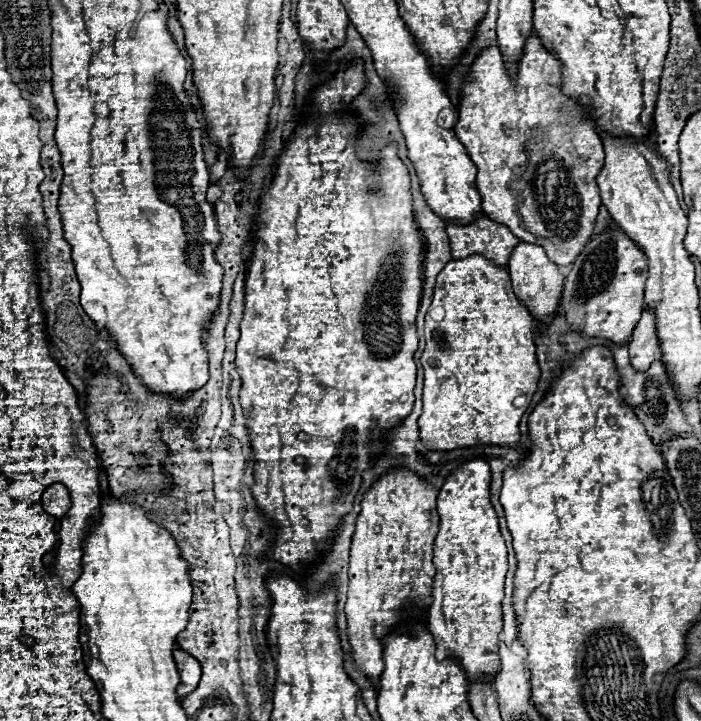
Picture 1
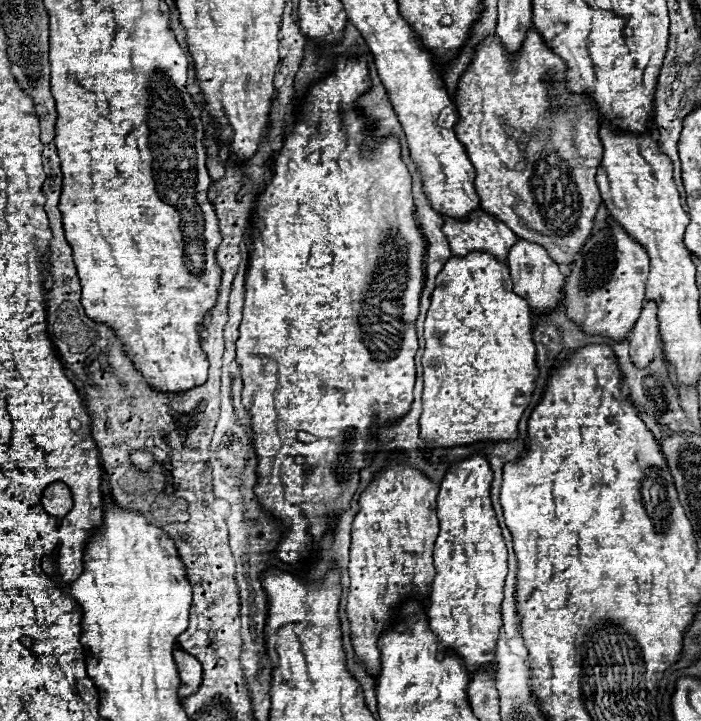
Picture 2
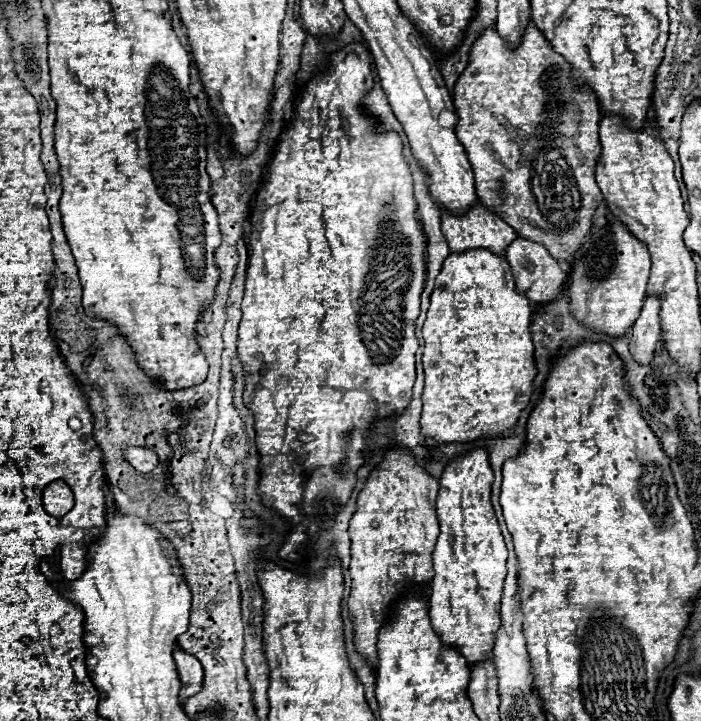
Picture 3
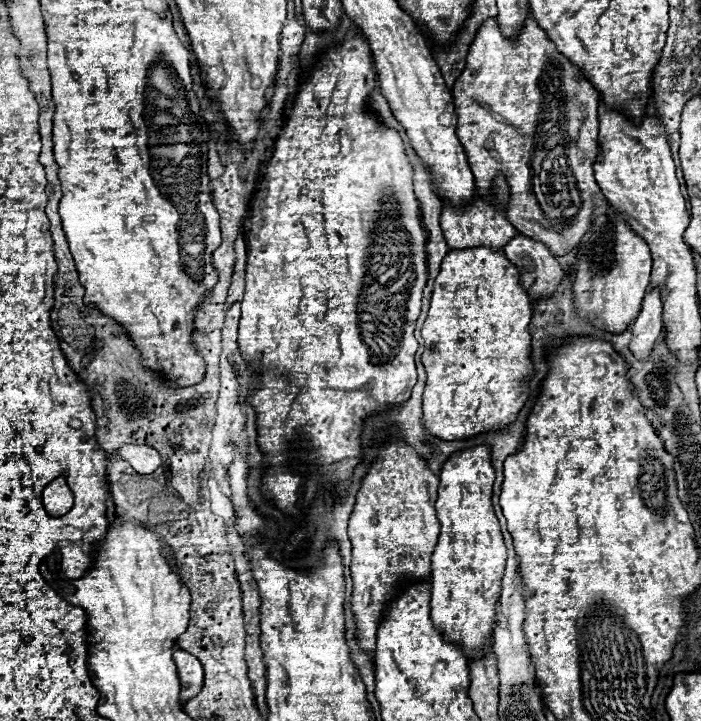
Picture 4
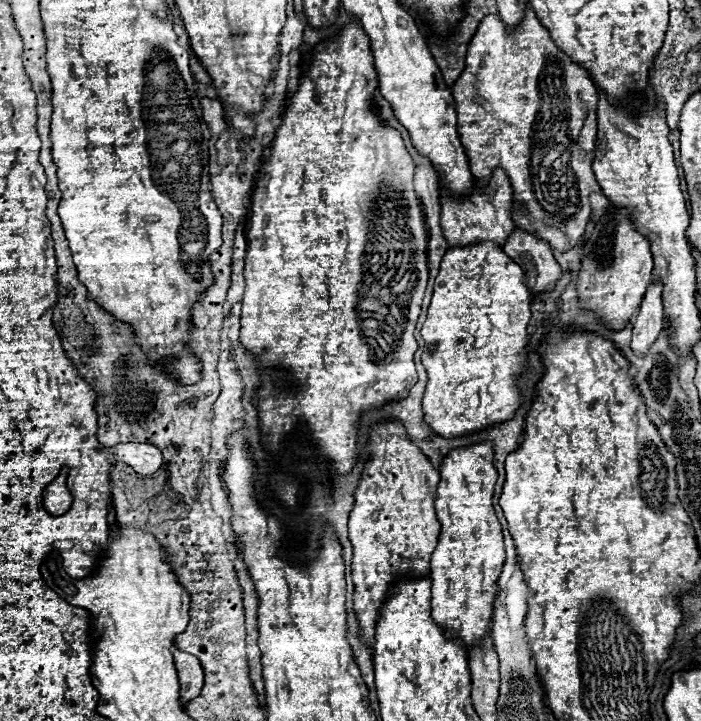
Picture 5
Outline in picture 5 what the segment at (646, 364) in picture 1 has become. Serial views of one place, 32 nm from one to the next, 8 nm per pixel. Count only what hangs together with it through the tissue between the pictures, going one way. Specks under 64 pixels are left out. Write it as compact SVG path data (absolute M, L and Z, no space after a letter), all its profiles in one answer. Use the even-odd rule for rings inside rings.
M650 284L644 300L640 304L640 314L634 320L630 348L634 354L646 354L658 334L664 328L664 308L662 308L662 284Z

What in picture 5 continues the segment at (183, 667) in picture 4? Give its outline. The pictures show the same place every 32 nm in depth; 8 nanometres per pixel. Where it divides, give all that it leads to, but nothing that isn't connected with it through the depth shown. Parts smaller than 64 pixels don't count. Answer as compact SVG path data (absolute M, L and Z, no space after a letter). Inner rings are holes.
M174 650L174 664L180 678L180 702L186 704L200 694L204 686L204 672L198 658L182 650Z

